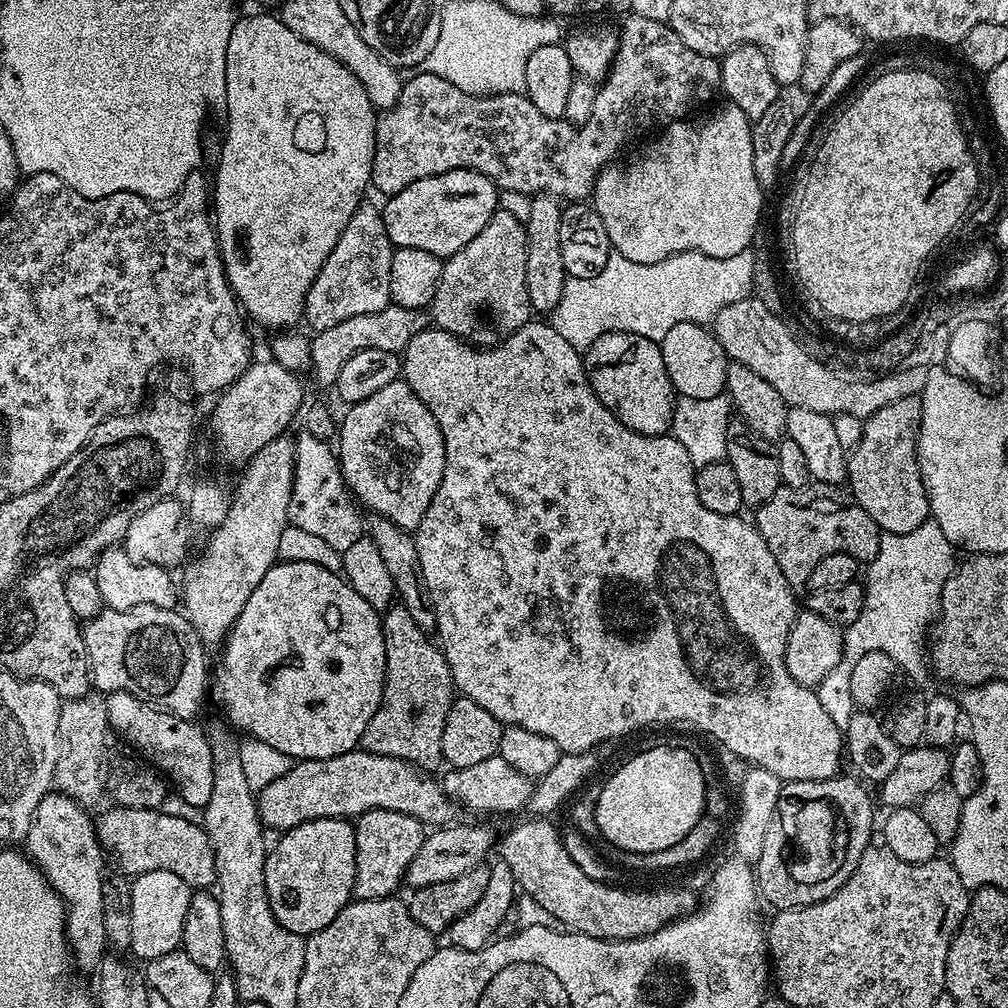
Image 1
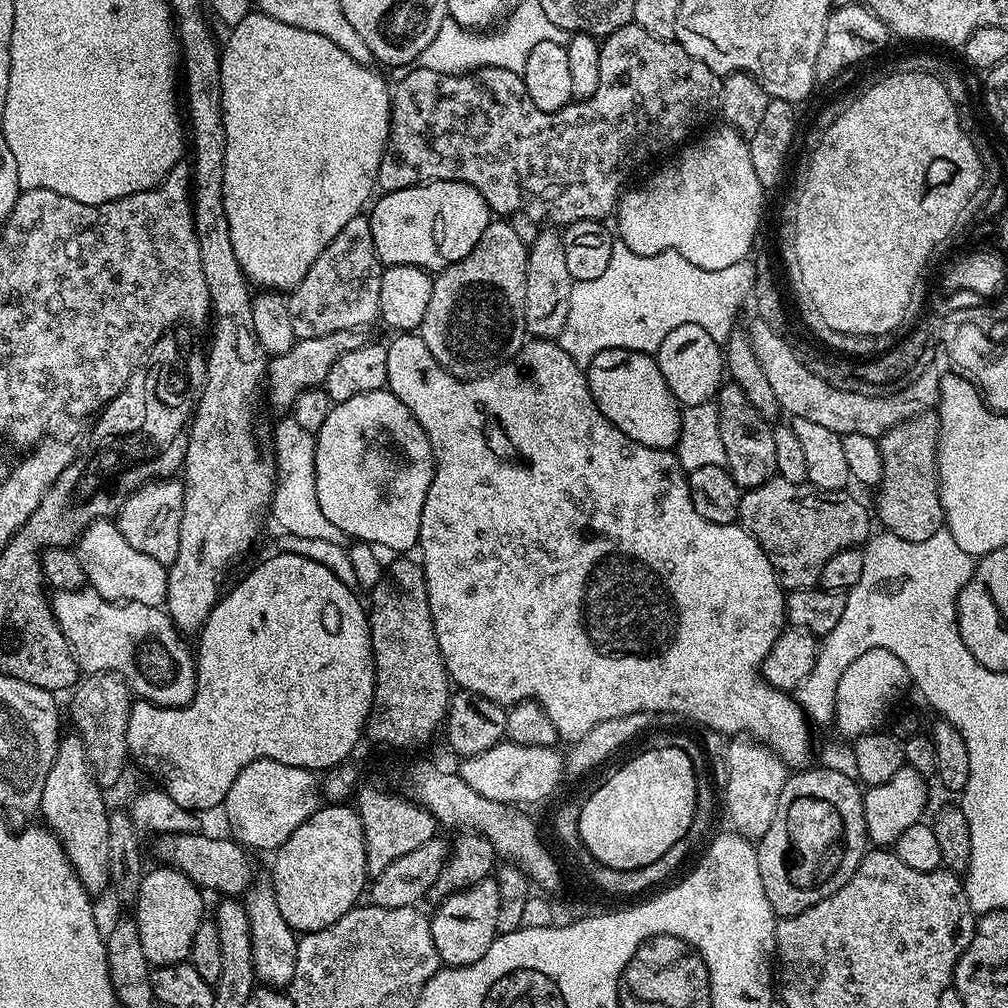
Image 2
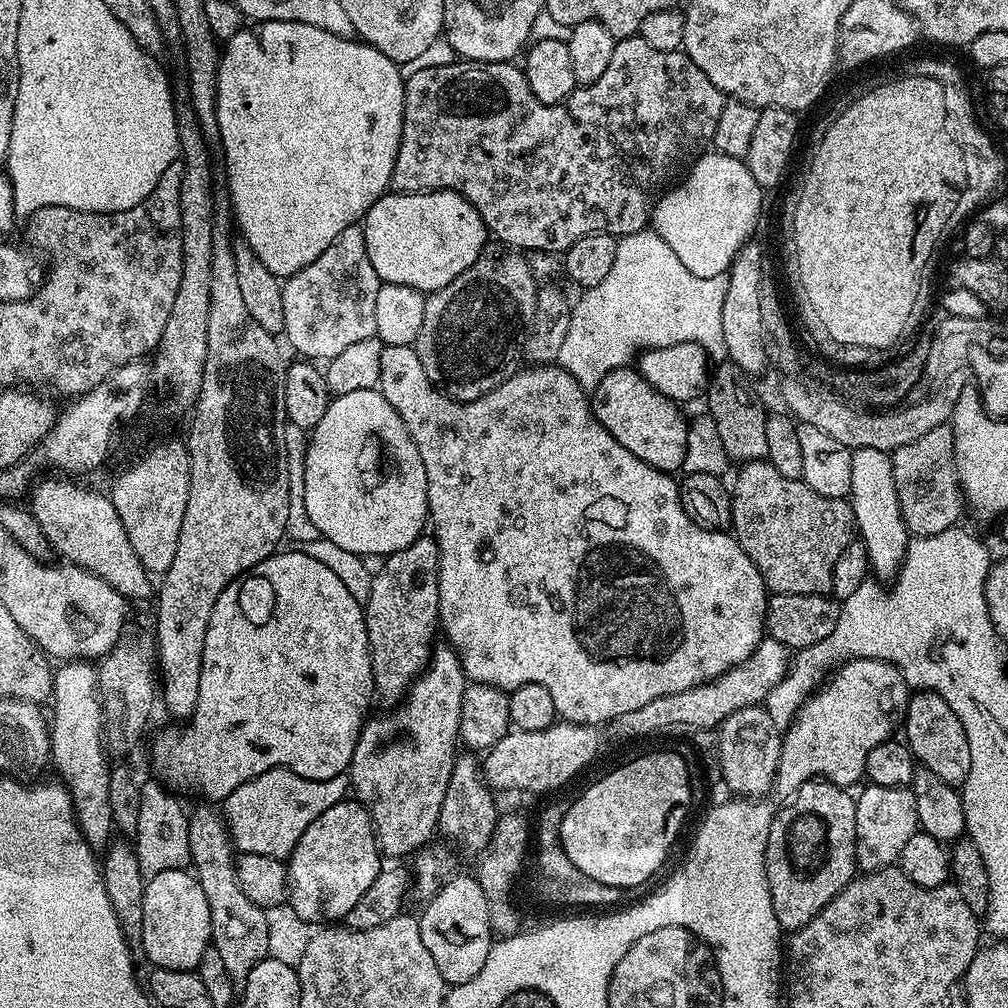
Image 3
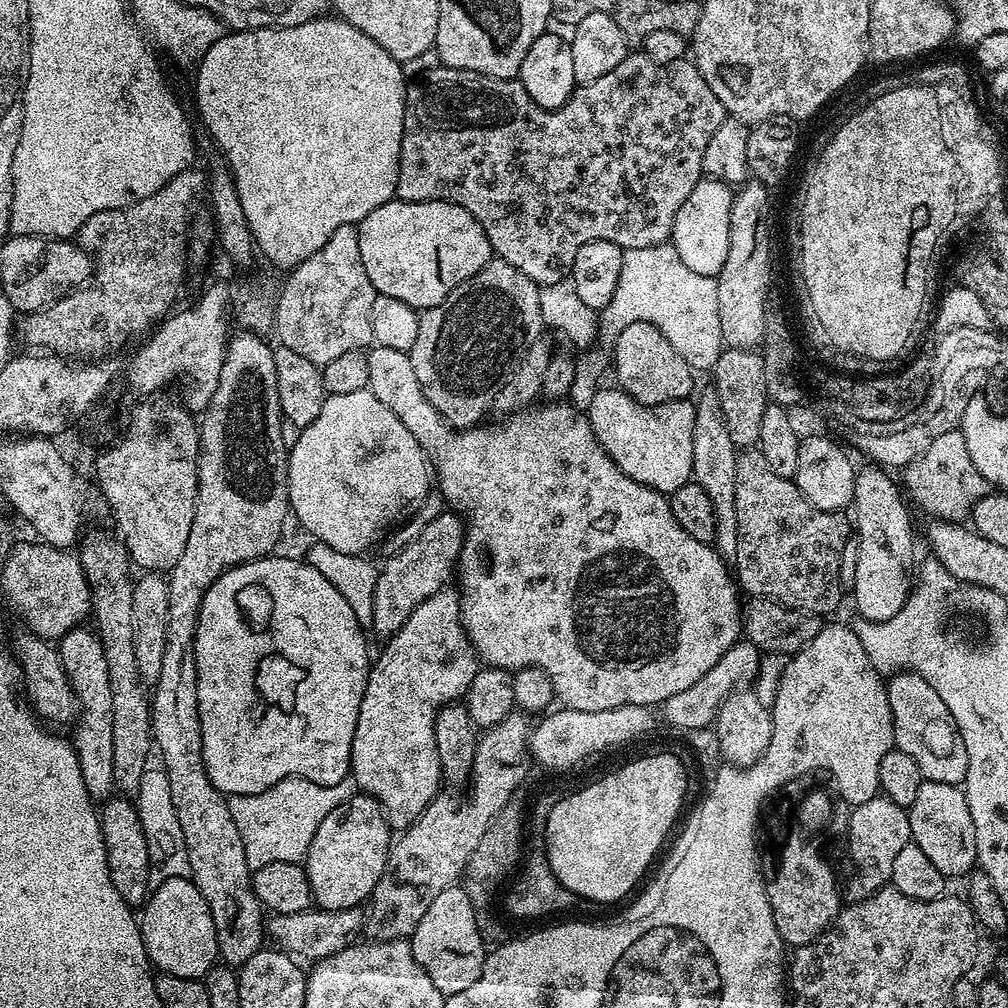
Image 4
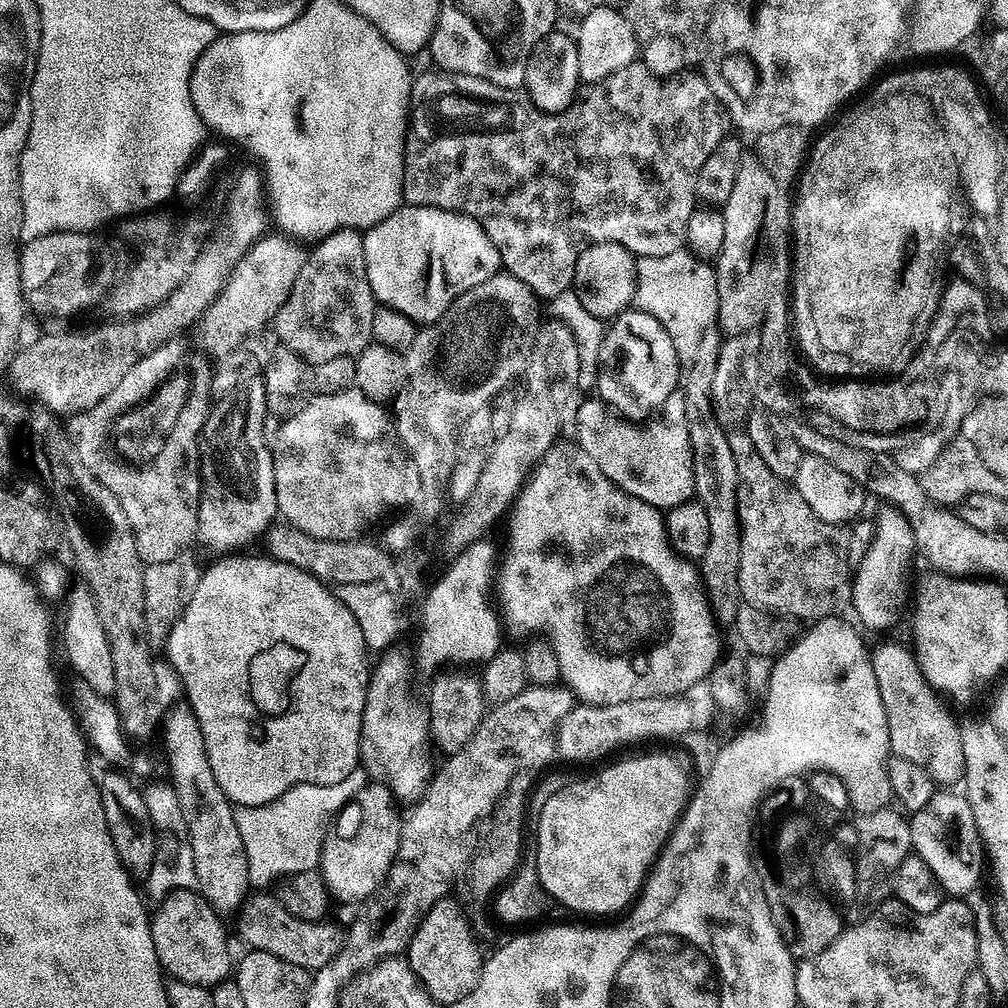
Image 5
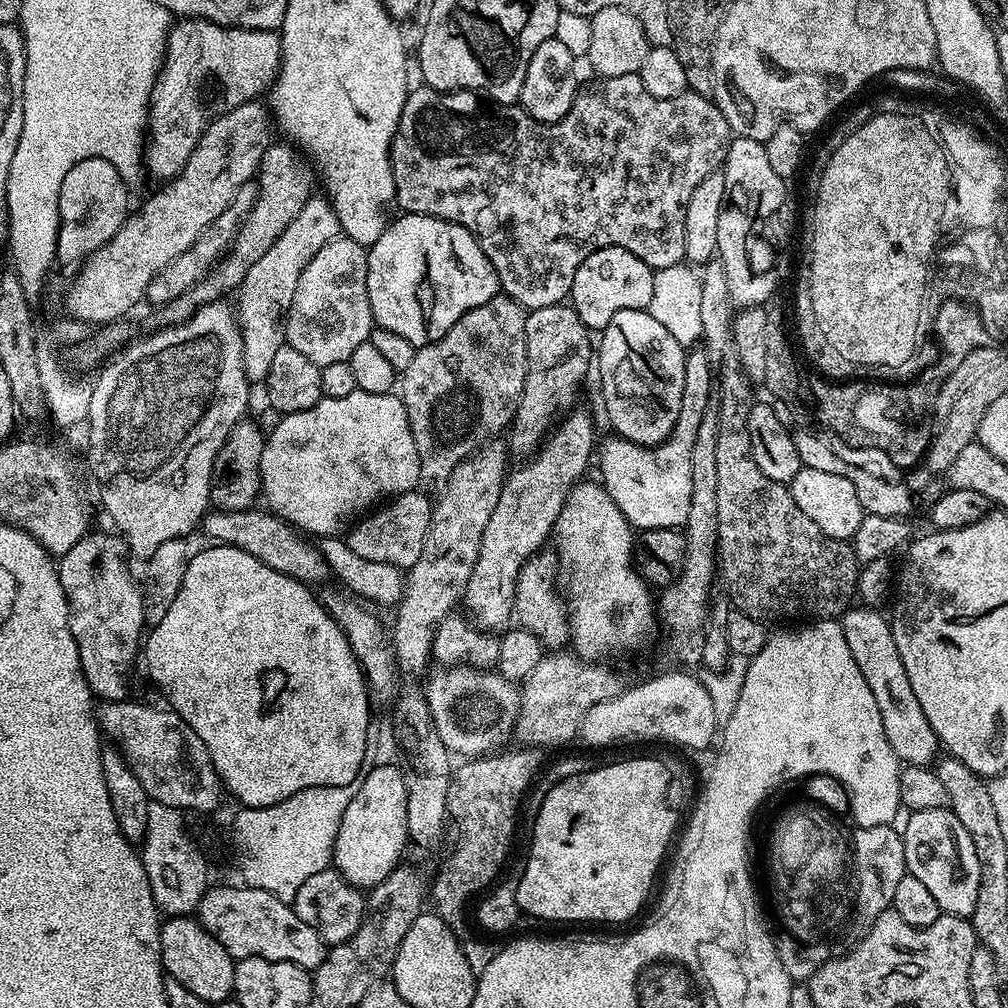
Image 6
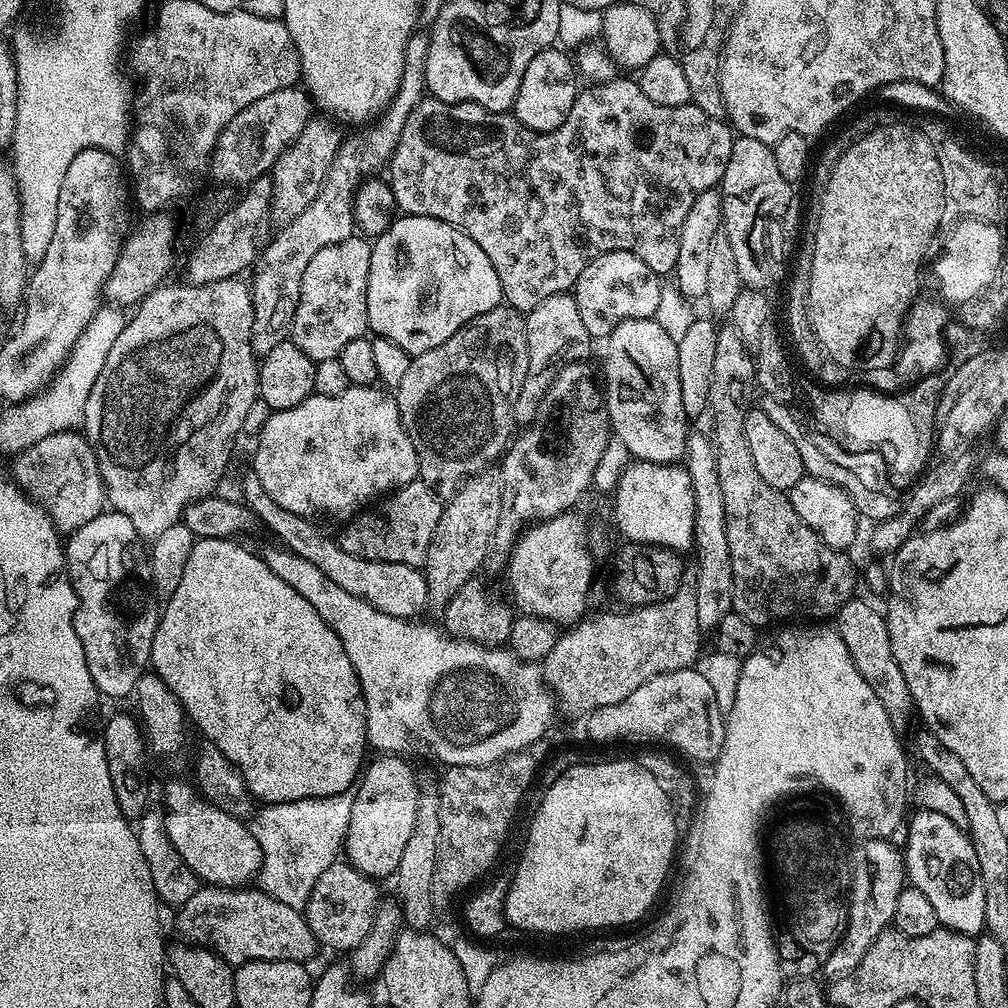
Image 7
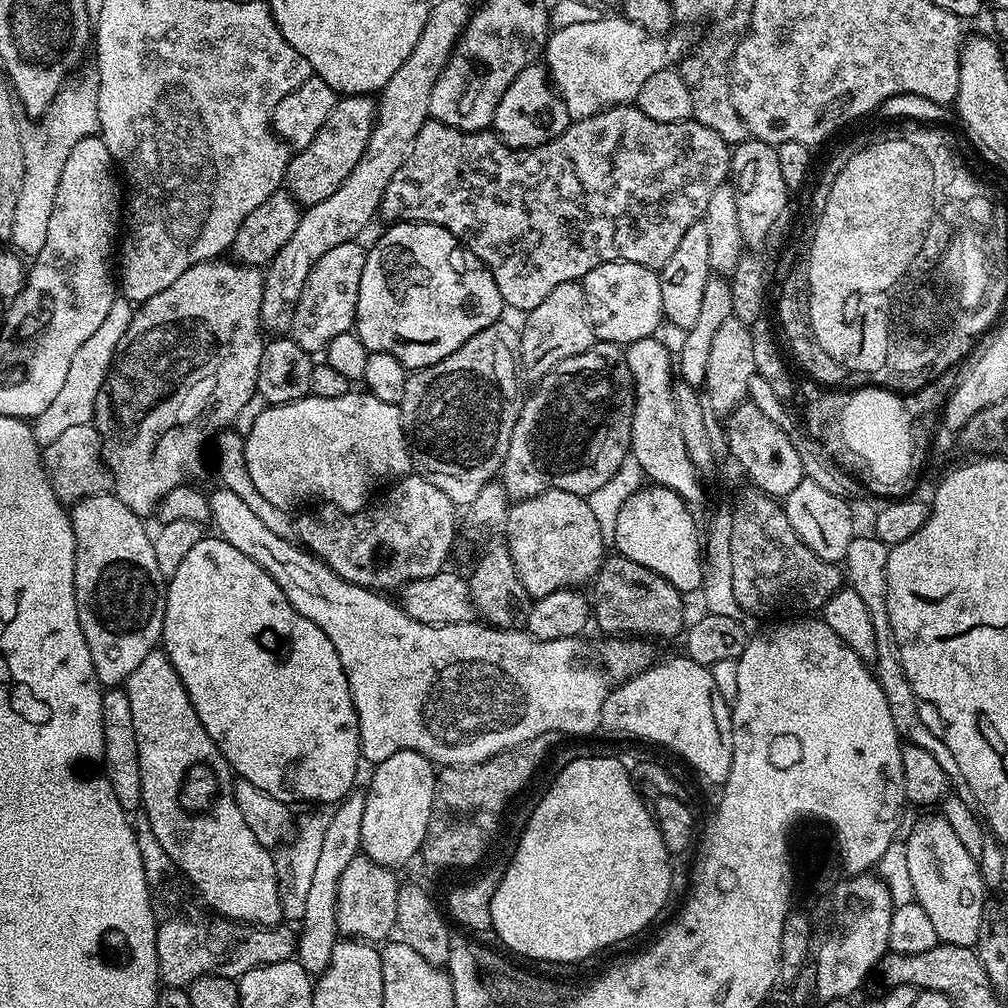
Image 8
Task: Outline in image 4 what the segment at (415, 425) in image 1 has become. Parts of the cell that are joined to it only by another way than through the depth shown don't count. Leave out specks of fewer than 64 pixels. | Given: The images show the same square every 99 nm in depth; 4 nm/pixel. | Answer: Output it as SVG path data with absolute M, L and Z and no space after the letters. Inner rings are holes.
M367 388L354 390L354 394L328 396L318 418L314 418L314 422L310 422L310 426L300 429L298 442L292 448L287 449L286 455L288 458L288 507L291 515L294 520L296 516L297 522L312 535L310 537L325 543L326 546L333 547L334 550L341 551L342 554L359 556L367 553L367 548L371 544L378 543L387 528L395 529L401 522L407 521L430 493L430 487L428 487L428 480L430 484L430 461L428 457L424 455L418 442L414 442L414 434L410 434L410 430L406 430L406 426L402 426L402 422L398 422L394 410L382 406L382 402L378 402L378 398L374 398L374 394Z

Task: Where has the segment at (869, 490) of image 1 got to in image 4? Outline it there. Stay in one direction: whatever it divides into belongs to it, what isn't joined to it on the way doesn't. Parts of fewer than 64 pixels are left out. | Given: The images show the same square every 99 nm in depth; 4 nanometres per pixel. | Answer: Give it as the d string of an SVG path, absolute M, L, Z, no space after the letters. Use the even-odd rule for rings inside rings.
M955 430L942 434L926 446L926 450L914 462L902 469L903 491L913 505L917 504L932 520L950 520L964 522L971 517L974 502L987 496L990 485L982 474L978 474L978 466L970 462L970 450L966 450L966 438Z

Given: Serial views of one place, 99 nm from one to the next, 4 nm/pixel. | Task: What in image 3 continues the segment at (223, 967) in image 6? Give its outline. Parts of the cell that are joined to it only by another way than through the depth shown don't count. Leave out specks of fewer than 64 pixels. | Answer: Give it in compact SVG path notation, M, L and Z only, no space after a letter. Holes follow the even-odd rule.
M182 868L162 870L162 874L154 874L154 878L146 881L142 898L142 942L140 948L152 968L195 972L196 967L202 962L202 954L206 954L211 942L210 906L206 903L206 893L191 871Z

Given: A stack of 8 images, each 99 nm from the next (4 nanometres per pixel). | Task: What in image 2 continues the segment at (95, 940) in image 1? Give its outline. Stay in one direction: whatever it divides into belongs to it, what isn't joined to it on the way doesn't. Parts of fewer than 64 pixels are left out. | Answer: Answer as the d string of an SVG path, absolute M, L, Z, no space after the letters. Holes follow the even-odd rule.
M75 734L61 735L60 743L56 746L56 757L50 766L50 774L46 774L46 786L42 786L42 802L39 815L44 816L43 823L60 839L60 845L72 863L73 870L78 874L82 886L89 893L96 894L99 888L107 889L108 882L108 813L110 805L104 801L105 789L96 782L92 775L92 768L88 764L88 755L84 749L82 738Z

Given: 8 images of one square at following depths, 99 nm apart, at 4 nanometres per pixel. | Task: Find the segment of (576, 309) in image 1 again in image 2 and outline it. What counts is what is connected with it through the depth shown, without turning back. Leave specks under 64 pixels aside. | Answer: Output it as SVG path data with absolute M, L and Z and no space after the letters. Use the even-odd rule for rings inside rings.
M616 242L612 245L610 266L598 278L577 280L570 290L570 311L566 313L566 326L558 343L574 362L586 366L602 350L625 348L655 354L662 346L666 334L683 324L702 326L714 342L727 344L728 335L734 331L734 318L744 304L744 299L753 295L755 286L755 266L751 259L745 258L726 266L726 270L702 270L677 252L659 252L653 256L636 254L630 246Z

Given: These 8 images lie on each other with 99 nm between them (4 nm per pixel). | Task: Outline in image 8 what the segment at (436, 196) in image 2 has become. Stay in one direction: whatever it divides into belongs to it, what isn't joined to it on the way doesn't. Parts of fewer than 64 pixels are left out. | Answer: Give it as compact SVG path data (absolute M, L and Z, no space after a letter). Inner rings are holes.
M396 222L393 225L393 228L386 229L377 238L373 248L367 249L366 266L362 266L362 282L358 282L358 306L356 307L354 331L357 338L367 346L369 352L394 354L394 358L398 358L398 362L402 362L402 366L409 370L429 368L434 366L434 362L454 354L454 350L458 350L458 346L462 346L462 342L474 338L474 334L478 334L478 330L486 330L486 326L497 323L501 319L500 311L505 311L506 305L502 294L498 294L498 286L494 282L490 270L466 245L461 244L458 238L454 238L454 234L450 234L450 230L446 230L442 226L415 222Z

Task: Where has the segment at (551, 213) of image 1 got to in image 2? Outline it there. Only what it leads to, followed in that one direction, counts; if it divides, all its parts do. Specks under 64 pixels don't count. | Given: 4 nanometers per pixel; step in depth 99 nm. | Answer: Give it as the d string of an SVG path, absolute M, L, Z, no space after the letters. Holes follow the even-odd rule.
M555 227L537 231L534 242L528 245L526 262L526 322L527 335L538 340L556 340L566 326L566 313L570 311L570 290L574 283L566 266L564 237Z

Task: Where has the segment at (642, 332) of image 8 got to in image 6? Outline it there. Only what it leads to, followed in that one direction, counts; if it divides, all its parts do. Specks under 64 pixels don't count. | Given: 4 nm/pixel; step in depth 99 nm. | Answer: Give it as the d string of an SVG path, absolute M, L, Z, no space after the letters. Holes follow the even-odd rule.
M603 248L594 250L582 266L578 266L578 274L574 274L574 282L570 293L570 306L582 318L582 322L590 330L602 330L618 314L618 310L647 309L650 298L654 294L654 270L642 262L630 250L621 248Z

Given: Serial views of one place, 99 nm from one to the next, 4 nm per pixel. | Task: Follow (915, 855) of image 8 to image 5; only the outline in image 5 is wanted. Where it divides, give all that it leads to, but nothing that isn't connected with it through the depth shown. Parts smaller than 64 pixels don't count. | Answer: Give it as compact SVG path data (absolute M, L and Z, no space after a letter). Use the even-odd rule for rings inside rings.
M937 790L922 810L911 813L912 852L930 866L934 878L938 878L940 887L949 897L964 898L969 895L967 892L975 890L980 871L986 868L986 849L967 795L960 793L959 796L952 791L956 790Z

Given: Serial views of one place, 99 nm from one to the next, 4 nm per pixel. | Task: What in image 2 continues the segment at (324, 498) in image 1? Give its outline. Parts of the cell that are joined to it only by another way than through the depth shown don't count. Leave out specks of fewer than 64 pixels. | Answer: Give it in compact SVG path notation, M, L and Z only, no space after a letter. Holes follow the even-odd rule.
M284 416L279 423L275 423L270 439L275 450L276 464L276 488L272 496L270 514L271 517L274 516L279 529L294 536L328 540L343 545L346 540L344 532L338 530L326 518L326 514L322 513L321 506L318 505L317 480L314 474L315 435L303 429L290 416Z

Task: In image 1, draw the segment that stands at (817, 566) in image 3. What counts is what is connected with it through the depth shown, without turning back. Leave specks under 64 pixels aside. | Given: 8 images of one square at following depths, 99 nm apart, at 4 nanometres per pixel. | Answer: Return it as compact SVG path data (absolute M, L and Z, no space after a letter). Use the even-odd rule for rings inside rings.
M810 482L805 488L781 486L774 498L755 509L754 516L762 542L770 546L778 570L782 570L786 582L793 586L807 585L814 566L829 554L850 554L861 562L870 561L878 554L880 527L856 504L851 491L834 484Z

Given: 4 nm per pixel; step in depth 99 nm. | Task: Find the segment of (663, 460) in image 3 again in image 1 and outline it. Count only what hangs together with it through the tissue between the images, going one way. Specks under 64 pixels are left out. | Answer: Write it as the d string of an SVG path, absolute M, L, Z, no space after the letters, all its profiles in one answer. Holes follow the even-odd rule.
M607 332L589 346L582 359L594 394L616 415L622 426L647 436L663 436L671 429L672 412L678 396L666 374L666 362L662 362L662 350L657 341L633 332Z

